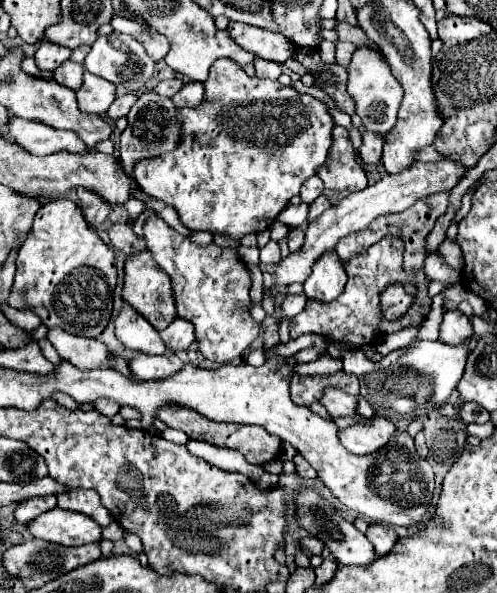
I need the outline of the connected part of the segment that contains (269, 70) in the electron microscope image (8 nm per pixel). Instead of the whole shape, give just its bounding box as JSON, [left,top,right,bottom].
[253,58,283,80]

